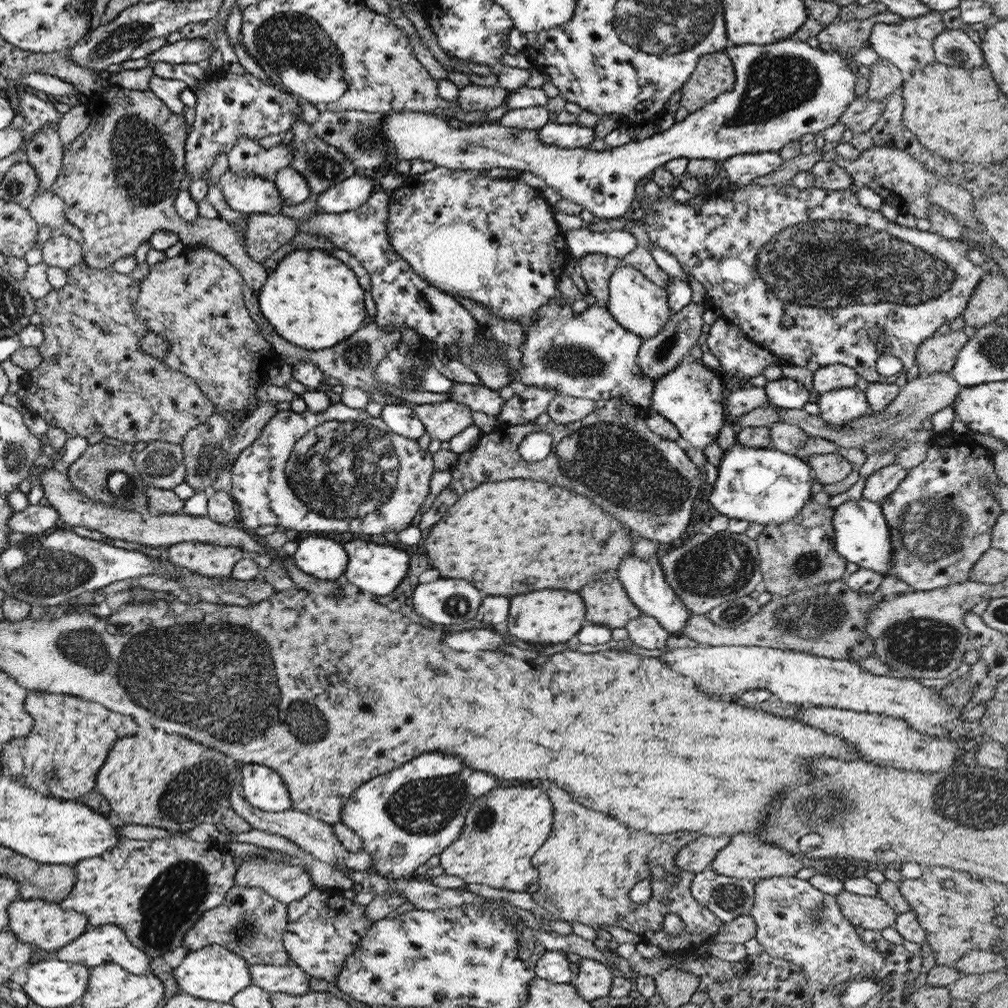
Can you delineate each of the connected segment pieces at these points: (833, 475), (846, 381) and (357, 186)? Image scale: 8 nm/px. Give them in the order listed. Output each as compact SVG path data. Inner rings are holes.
M838 453L812 454L805 458L805 462L811 470L812 478L822 485L841 482L855 469Z
M828 364L812 371L812 390L821 394L855 384L858 374L844 364Z
M372 173L363 176L354 174L345 181L320 192L314 200L316 210L319 210L319 213L341 213L359 208L375 188L371 177Z

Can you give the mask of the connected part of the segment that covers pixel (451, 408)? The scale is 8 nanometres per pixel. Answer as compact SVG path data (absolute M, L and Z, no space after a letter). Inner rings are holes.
M451 400L412 405L412 411L424 427L424 432L435 440L448 441L473 424L472 411L464 404Z

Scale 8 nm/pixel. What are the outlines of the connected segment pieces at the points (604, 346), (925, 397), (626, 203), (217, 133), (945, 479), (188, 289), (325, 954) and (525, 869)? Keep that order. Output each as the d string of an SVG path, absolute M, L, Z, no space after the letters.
M559 302L561 311L559 315L554 318L542 317L538 318L530 327L525 328L524 339L522 343L518 346L518 348L511 349L508 344L502 343L501 341L495 341L493 338L488 340L488 344L494 344L496 348L498 348L498 352L505 352L509 357L512 355L516 355L518 362L520 362L520 369L517 369L512 374L512 380L514 380L511 386L517 390L518 388L524 388L527 386L540 386L545 390L551 390L554 388L557 394L572 396L573 398L588 398L589 400L599 400L599 398L605 400L606 402L615 401L620 405L631 405L632 407L642 408L647 410L650 401L650 390L652 389L653 383L655 380L648 380L642 372L640 372L640 368L636 367L636 356L639 354L640 344L642 339L635 334L631 334L627 332L624 328L621 328L616 322L615 319L609 314L609 311L606 307L602 307L597 303L593 303L588 307L585 307L584 310L578 315L574 314L571 311L570 305L564 302Z
M935 372L929 375L921 375L900 386L895 398L888 405L885 405L882 411L869 412L859 416L859 418L848 420L843 428L839 428L839 430L829 428L829 425L819 415L808 414L802 408L783 409L779 406L774 407L778 410L781 421L801 428L808 437L824 438L829 442L833 442L836 446L841 446L841 448L861 449L872 438L906 438L910 435L920 434L922 430L921 422L935 414L937 410L951 405L960 388L949 373Z
M786 39L764 45L742 44L728 45L723 52L731 61L735 80L733 88L713 99L699 110L687 115L681 121L664 131L655 133L652 137L640 142L630 141L623 146L611 150L606 148L602 152L591 152L585 147L573 149L559 148L559 146L543 145L536 136L536 130L524 128L507 128L497 122L481 122L465 129L452 128L445 119L434 114L424 112L390 112L380 120L380 132L384 136L391 157L395 155L399 161L420 160L429 162L437 167L449 170L489 171L492 168L504 168L529 172L541 180L546 188L559 194L560 199L567 199L571 203L587 210L594 219L600 221L615 220L623 217L631 206L634 198L635 186L639 178L649 174L656 167L675 158L711 159L721 162L731 156L745 154L778 153L787 143L798 140L803 134L816 134L820 130L833 126L841 116L844 108L855 97L853 83L856 81L854 67L871 66L878 60L878 54L867 45L856 49L833 50L826 52L818 47L811 48L805 41Z
M217 68L210 75L204 75L200 82L202 85L194 90L194 120L187 126L184 140L184 175L191 175L193 179L203 175L203 171L209 171L219 153L228 155L238 136L248 136L255 142L270 134L286 136L296 118L301 119L297 98L249 73L234 74Z
M951 430L931 433L925 439L928 440L926 458L908 470L897 488L880 500L880 509L893 542L888 574L902 580L914 591L928 591L969 581L969 569L990 547L992 526L1002 512L989 485L983 481L997 480L991 459L993 452L975 443L971 437L955 434Z
M202 244L185 248L181 255L164 259L148 270L149 274L140 281L141 286L132 309L139 322L168 342L168 349L159 358L160 361L167 368L187 376L207 400L225 412L235 415L237 410L259 402L254 395L255 390L265 383L266 373L275 362L273 358L280 357L245 308L242 295L244 284L240 272L220 254Z
M314 886L303 897L286 906L286 925L282 945L291 961L309 977L333 980L341 970L344 958L358 948L361 936L373 924L364 916L364 906L353 904L351 899L340 896L339 891L330 891Z
M521 786L495 788L471 804L457 840L438 854L439 866L445 874L457 876L465 883L484 884L499 890L533 894L539 886L538 872L531 868L529 858L545 842L549 832L551 832L551 802L541 790Z

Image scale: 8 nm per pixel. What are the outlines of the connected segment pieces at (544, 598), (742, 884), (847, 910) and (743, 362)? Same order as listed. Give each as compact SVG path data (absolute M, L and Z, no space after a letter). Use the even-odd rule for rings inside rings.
M539 590L515 596L509 602L509 616L506 616L505 632L515 640L532 644L566 643L577 635L581 620L585 616L583 602L575 592L565 590Z
M710 868L694 873L690 897L705 906L721 922L747 915L753 906L753 882L713 872Z
M843 890L834 897L841 914L858 929L881 930L894 924L896 912L877 896L851 894Z
M719 316L709 325L705 343L708 352L719 361L718 373L735 378L748 380L761 374L763 368L767 368L769 364L786 364L771 355L767 349L751 342L738 326Z

